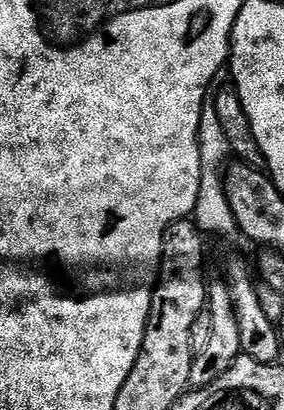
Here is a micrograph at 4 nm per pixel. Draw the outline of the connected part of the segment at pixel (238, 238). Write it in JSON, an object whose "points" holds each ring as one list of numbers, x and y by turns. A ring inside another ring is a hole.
{"points":[[222,66,220,71,213,76,213,81,205,93,204,107,201,108,200,128,197,131,197,146,200,147,201,185,197,196,196,207,192,214,192,220,204,235,210,235,212,233,214,235,220,235,228,241,236,241,237,249,244,252,241,254,250,255,257,250,258,246,254,241,248,239,243,232,239,231,235,216,232,215,232,209,228,206,227,193,224,191,223,185,223,169,231,156,231,152,228,139,225,138,224,127,221,126,220,119,217,118,215,97,220,87,226,85,229,79,229,68]]}

